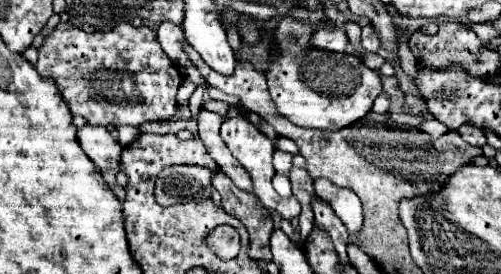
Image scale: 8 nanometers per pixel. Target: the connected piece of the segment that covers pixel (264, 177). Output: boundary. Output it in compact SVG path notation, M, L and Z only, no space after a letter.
M260 135L260 143L248 143L248 145L228 145L232 155L240 161L240 165L248 171L256 197L268 207L270 211L277 211L289 221L299 217L301 205L292 196L289 199L280 197L272 187L274 177L274 165L272 165L272 153L274 145L266 135Z

